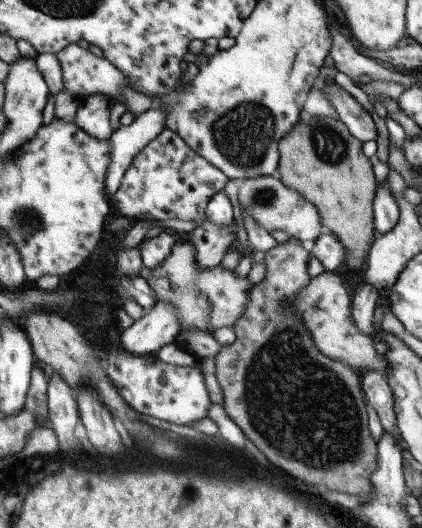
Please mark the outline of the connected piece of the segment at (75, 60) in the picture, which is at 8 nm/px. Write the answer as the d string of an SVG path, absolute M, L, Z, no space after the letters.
M77 43L70 44L69 47L64 48L62 52L57 54L61 70L63 71L64 90L71 94L71 96L79 101L94 94L102 94L106 98L110 98L112 103L124 102L124 90L130 87L130 80L126 78L125 73L112 64L106 57L96 56L91 48L82 48Z

